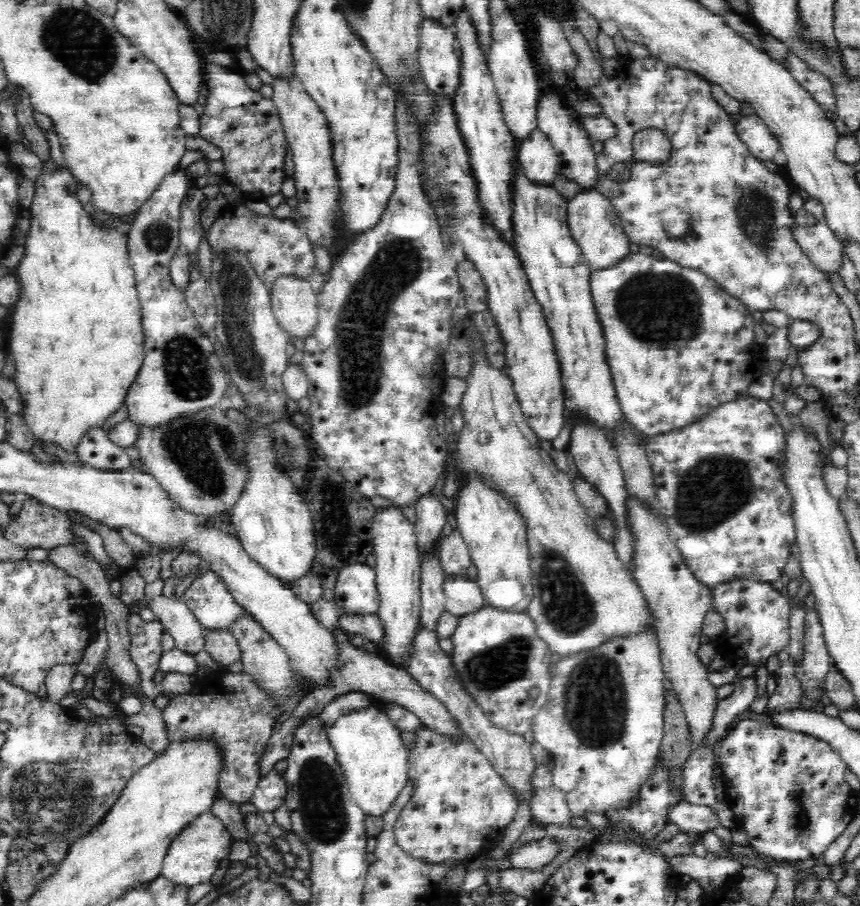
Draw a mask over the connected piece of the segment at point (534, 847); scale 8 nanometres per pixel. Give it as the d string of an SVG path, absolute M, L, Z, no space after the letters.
M546 837L512 850L506 860L510 868L516 870L540 871L542 866L546 866L556 856L558 849L557 844Z

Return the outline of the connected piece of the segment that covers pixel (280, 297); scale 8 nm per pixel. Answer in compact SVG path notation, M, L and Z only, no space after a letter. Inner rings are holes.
M280 275L273 280L271 307L278 324L289 336L302 339L317 323L317 296L309 279Z

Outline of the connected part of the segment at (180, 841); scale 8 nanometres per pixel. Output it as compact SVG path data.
M212 811L200 814L194 822L186 826L174 840L163 860L161 875L168 880L187 887L208 882L216 870L218 864L230 854L235 838L228 831L228 827L212 814Z

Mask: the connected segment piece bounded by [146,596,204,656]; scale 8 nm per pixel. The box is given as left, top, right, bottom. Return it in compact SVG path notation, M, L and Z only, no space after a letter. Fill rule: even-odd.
M156 596L148 598L146 606L152 610L153 616L173 637L175 646L193 656L198 649L203 649L203 628L188 606L178 598Z

